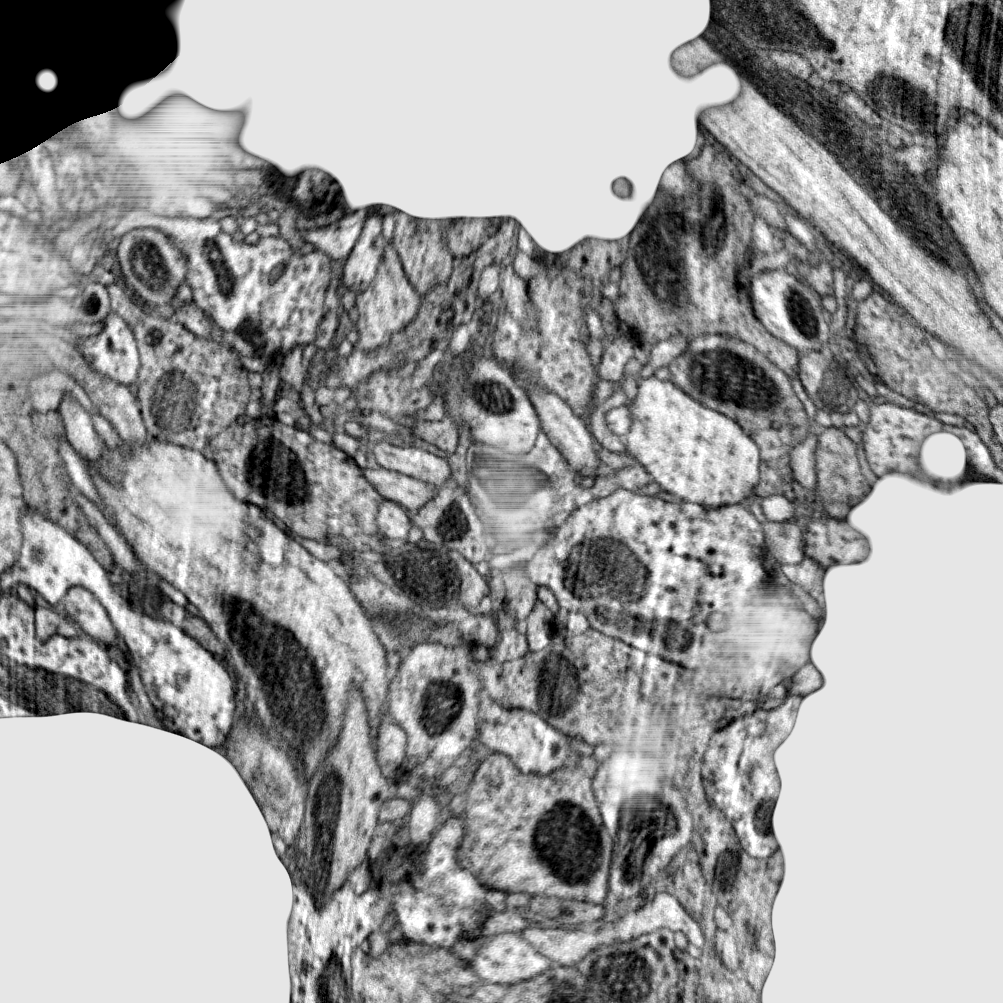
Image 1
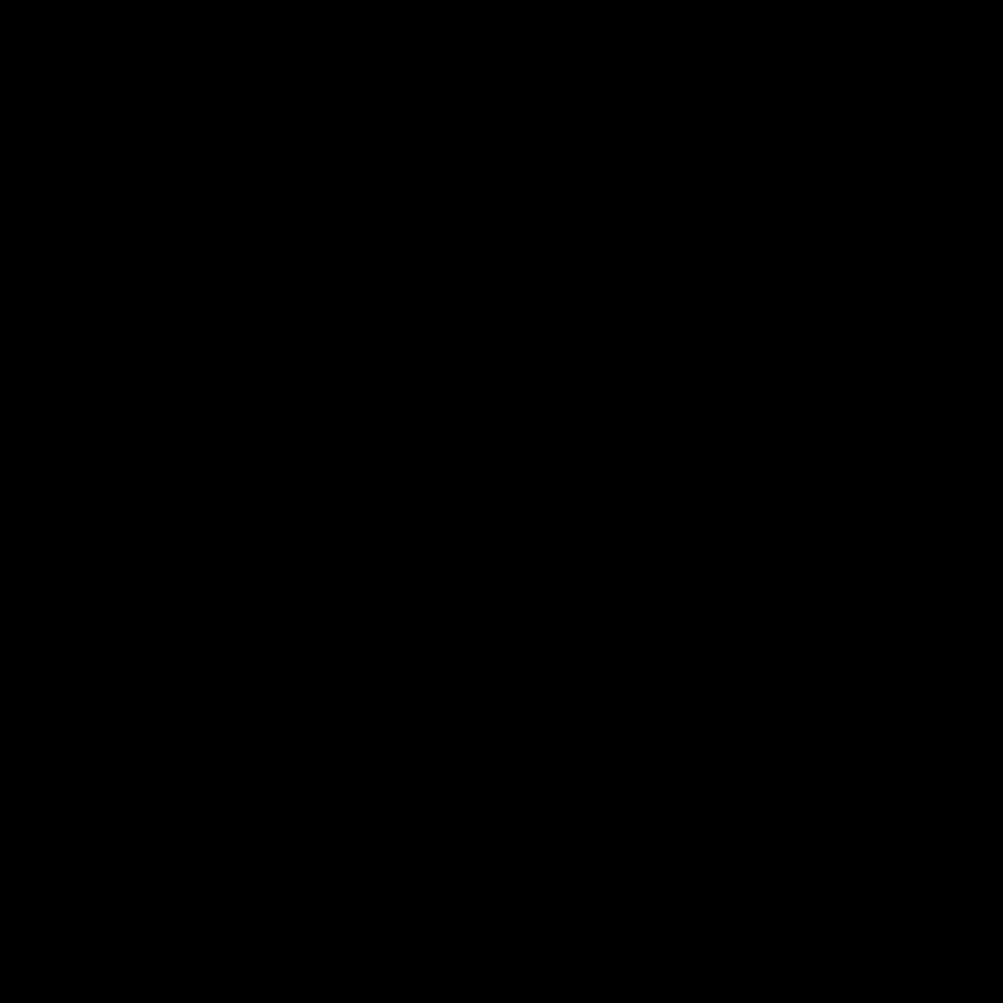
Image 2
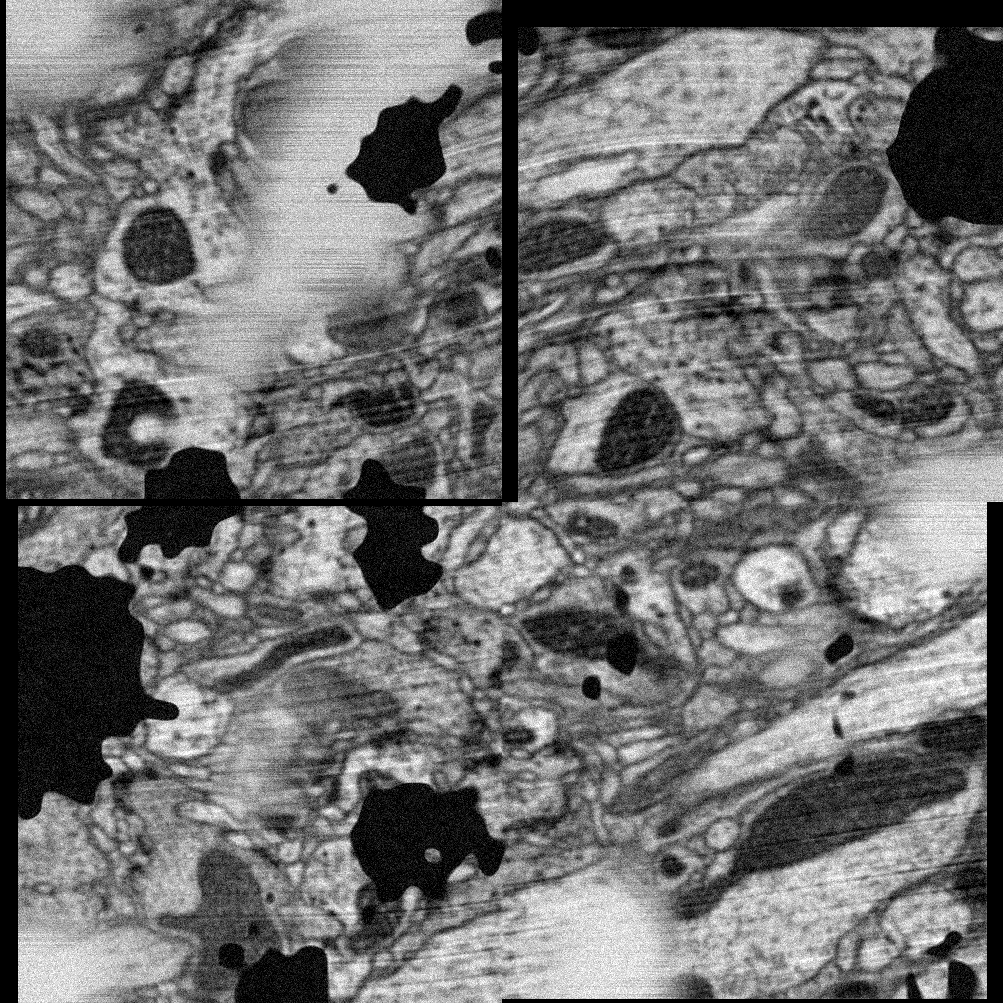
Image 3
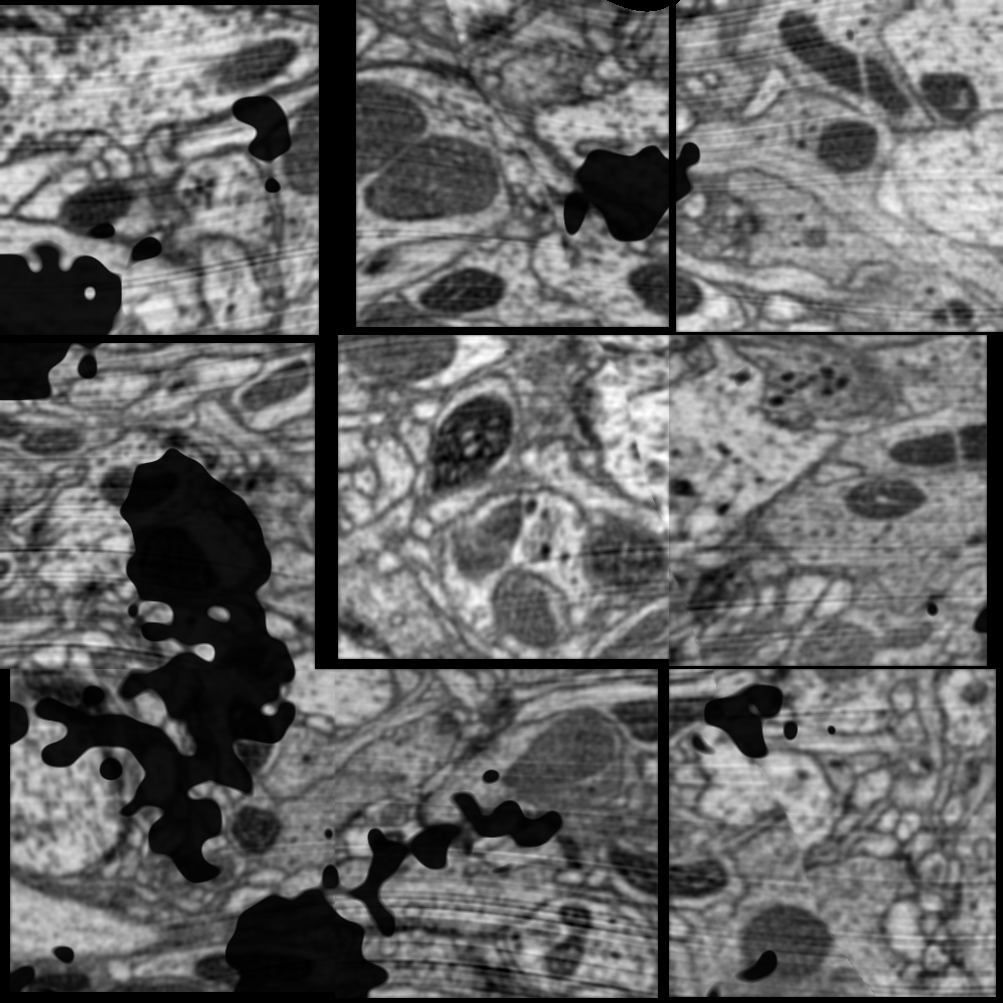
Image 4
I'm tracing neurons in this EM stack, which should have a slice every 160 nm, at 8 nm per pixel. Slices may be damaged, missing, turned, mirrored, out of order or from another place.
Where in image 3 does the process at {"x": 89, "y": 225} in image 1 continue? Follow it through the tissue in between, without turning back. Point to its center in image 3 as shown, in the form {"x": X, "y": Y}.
{"x": 907, "y": 51}

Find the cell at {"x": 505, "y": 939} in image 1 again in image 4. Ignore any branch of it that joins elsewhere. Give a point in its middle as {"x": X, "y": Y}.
{"x": 778, "y": 308}

